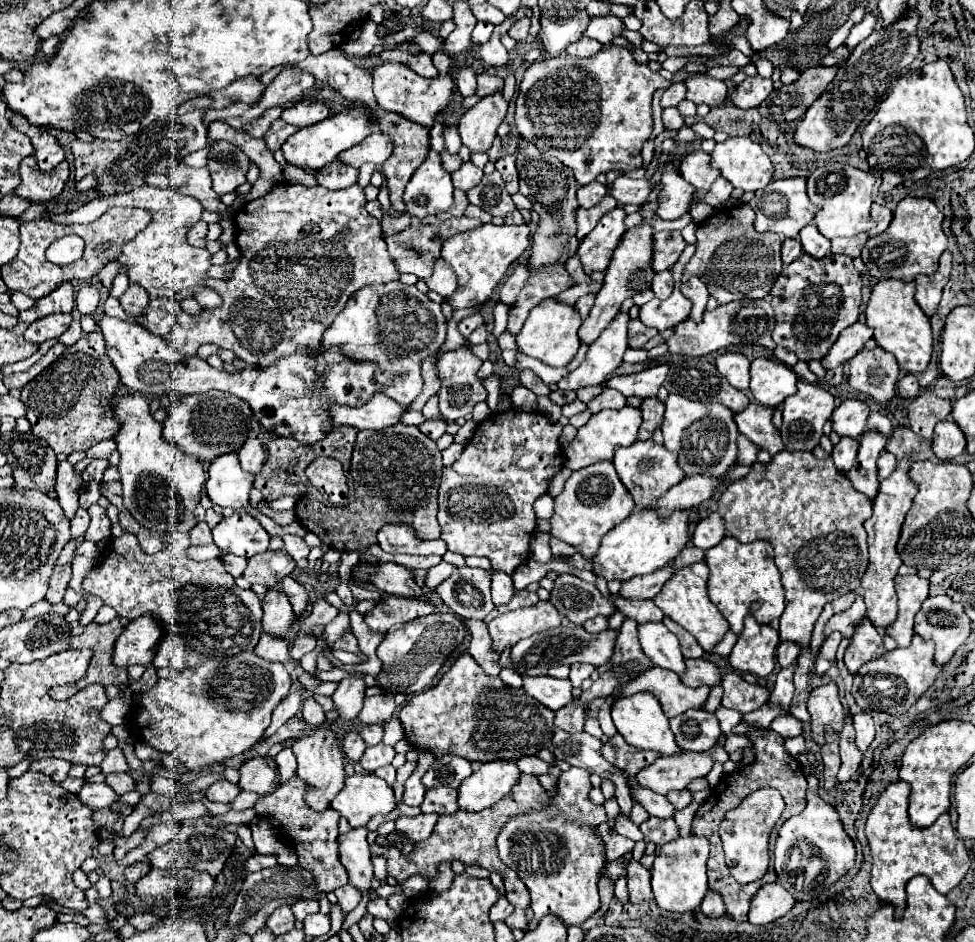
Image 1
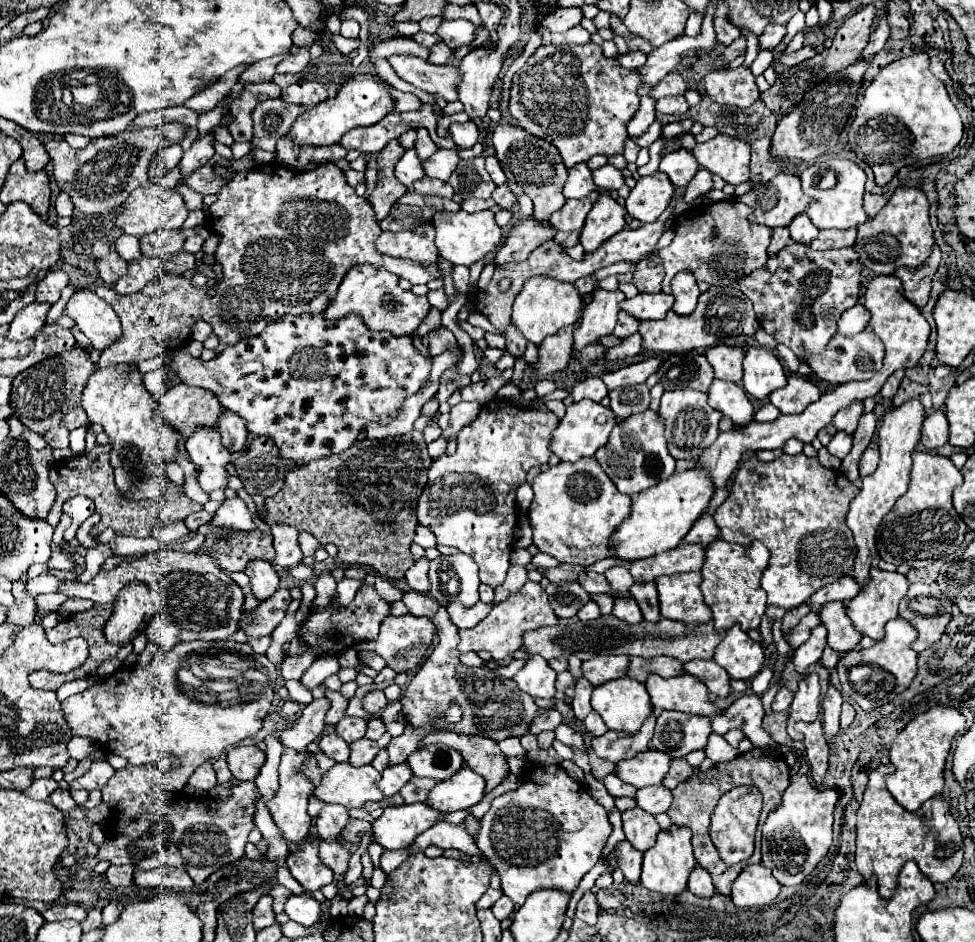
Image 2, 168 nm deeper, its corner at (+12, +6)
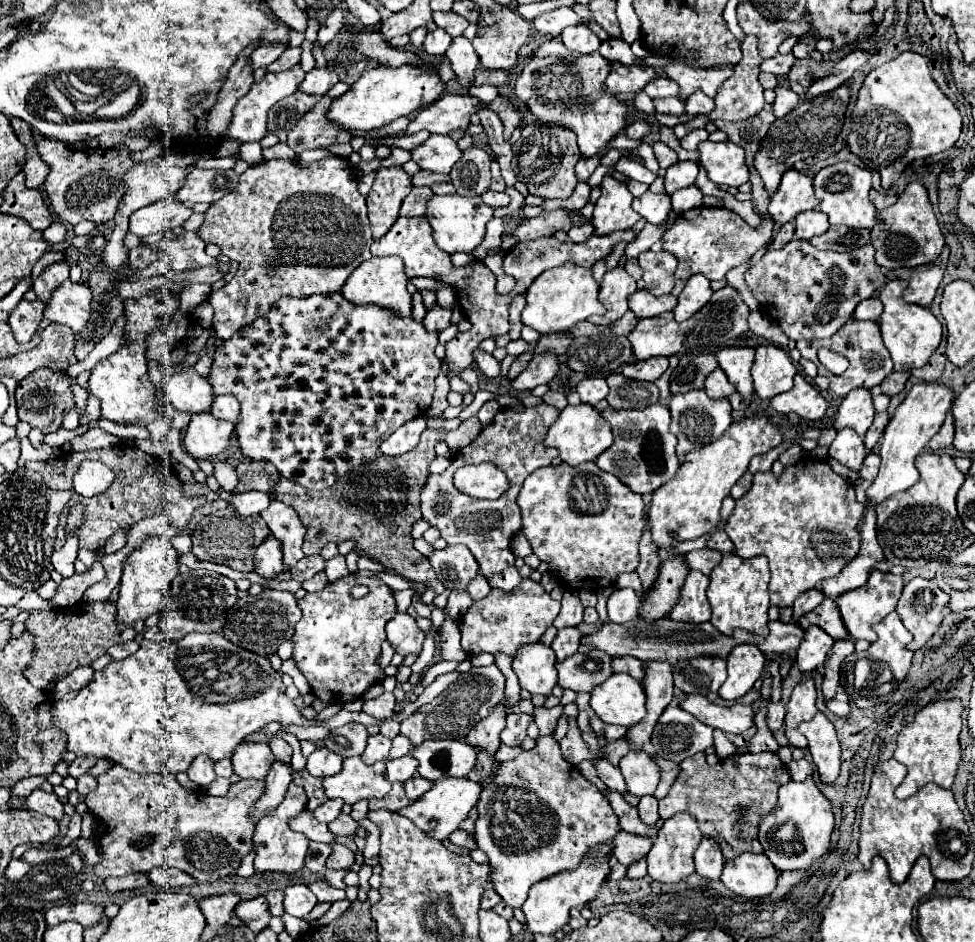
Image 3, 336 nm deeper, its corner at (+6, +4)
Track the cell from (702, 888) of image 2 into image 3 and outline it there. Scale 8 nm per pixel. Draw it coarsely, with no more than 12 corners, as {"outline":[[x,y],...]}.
{"outline":[[703,835],[695,851],[697,873],[717,879],[723,871],[719,843]]}

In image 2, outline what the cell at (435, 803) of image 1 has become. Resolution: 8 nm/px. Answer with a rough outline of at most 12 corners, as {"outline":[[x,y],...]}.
{"outline":[[413,777],[401,795],[405,803],[425,803],[435,779]]}

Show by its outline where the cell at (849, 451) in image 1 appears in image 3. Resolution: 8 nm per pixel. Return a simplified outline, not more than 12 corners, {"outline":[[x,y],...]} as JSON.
{"outline":[[849,427],[837,431],[829,457],[859,471],[867,451]]}

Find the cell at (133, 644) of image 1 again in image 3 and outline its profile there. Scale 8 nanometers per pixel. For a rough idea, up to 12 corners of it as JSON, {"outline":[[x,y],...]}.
{"outline":[[147,537],[127,555],[117,619],[161,613],[179,573],[179,553]]}

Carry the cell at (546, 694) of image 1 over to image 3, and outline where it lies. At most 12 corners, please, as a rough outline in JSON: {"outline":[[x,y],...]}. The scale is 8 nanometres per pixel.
{"outline":[[521,645],[511,667],[521,689],[549,695],[557,685],[555,653]]}

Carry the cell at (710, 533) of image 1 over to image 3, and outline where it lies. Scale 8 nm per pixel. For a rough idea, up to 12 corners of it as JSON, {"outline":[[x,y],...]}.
{"outline":[[717,529],[707,547],[733,553],[733,541],[723,529]]}

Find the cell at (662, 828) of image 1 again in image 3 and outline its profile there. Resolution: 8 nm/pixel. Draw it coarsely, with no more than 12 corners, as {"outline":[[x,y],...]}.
{"outline":[[605,789],[619,825],[635,835],[655,837],[655,827],[643,825],[637,807],[623,793]]}

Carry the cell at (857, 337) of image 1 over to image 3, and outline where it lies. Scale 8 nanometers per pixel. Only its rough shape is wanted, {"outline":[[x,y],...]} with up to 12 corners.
{"outline":[[879,297],[863,299],[853,317],[877,321],[883,311]]}

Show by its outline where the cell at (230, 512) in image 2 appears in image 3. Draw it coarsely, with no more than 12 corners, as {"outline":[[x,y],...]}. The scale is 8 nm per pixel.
{"outline":[[219,491],[245,517],[261,513],[271,503],[263,491],[231,495]]}

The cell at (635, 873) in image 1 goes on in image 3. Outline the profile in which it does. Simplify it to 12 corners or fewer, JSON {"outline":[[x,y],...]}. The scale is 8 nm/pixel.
{"outline":[[619,831],[615,857],[633,865],[645,857],[653,841],[645,835]]}

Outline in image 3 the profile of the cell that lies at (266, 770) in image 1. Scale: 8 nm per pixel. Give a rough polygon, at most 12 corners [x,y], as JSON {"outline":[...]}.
{"outline":[[241,743],[233,769],[265,779],[273,761],[267,743]]}

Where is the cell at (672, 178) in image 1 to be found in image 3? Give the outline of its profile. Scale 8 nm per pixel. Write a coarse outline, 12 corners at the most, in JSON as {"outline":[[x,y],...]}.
{"outline":[[645,191],[633,209],[661,225],[671,213],[671,197]]}

